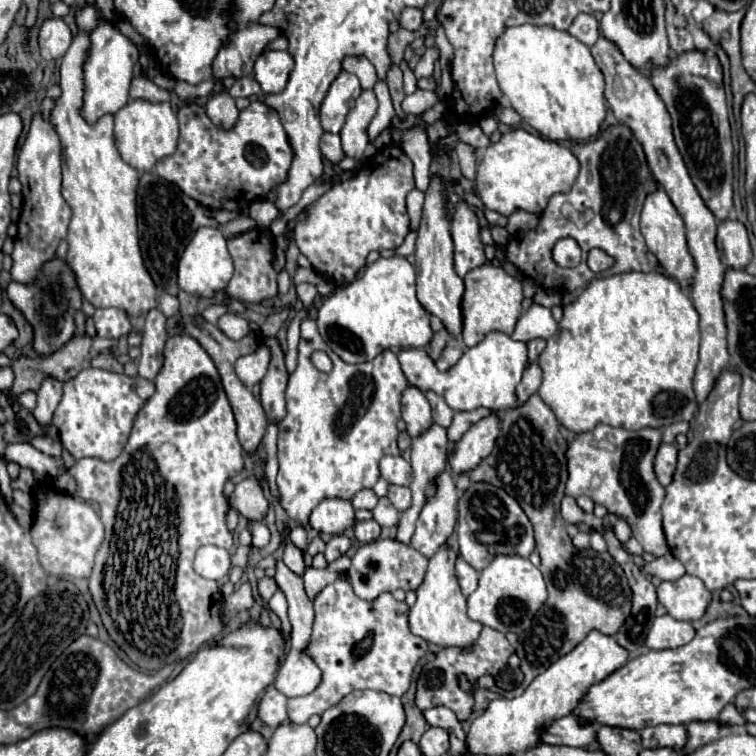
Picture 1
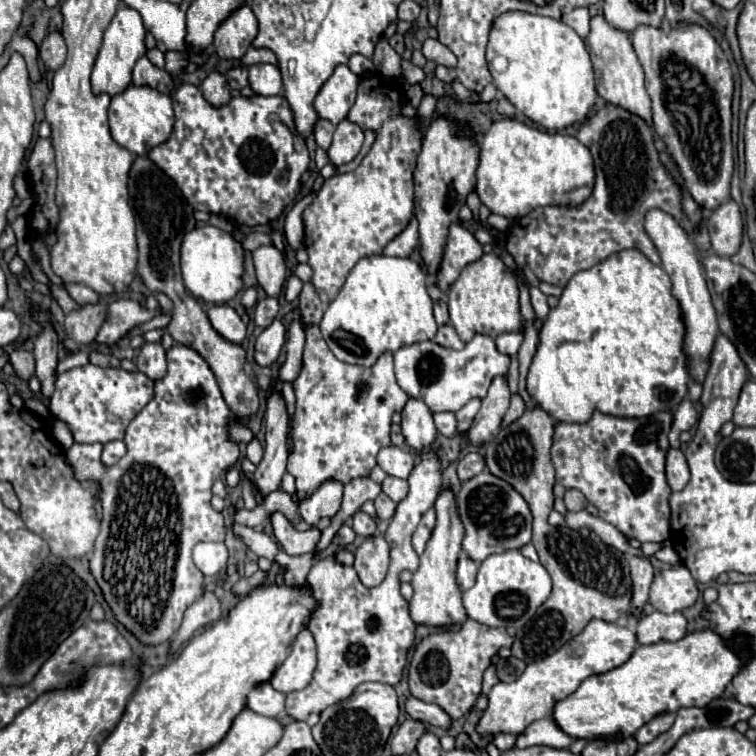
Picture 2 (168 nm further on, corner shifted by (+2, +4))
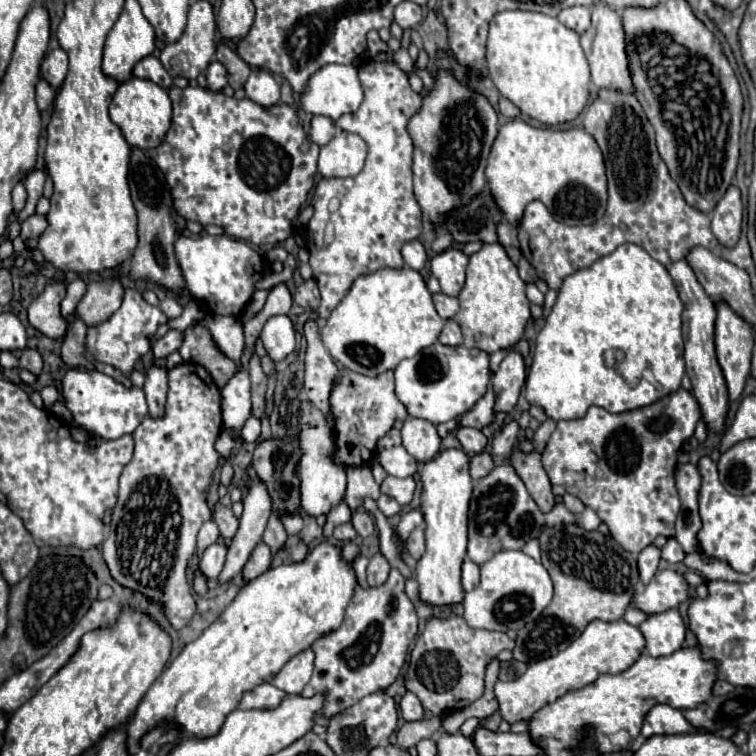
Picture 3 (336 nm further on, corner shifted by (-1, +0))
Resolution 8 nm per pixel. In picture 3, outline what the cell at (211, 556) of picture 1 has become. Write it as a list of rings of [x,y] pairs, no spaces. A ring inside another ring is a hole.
[[[215,543],[215,545],[207,547],[199,559],[201,573],[207,579],[215,579],[223,571],[225,559],[227,559],[227,547],[223,543]]]

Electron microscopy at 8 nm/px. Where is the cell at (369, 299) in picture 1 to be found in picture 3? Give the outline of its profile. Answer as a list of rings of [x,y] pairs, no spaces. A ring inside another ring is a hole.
[[[385,267],[353,281],[345,299],[333,309],[321,329],[321,341],[331,357],[343,367],[375,377],[387,369],[395,369],[399,361],[433,345],[443,323],[445,321],[437,315],[431,293],[419,271],[411,267]]]

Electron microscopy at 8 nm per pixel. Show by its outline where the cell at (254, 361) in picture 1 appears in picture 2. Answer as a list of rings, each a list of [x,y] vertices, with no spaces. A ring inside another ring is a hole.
[[[274,319],[272,325],[268,325],[256,339],[254,351],[256,363],[262,367],[270,367],[278,359],[284,343],[286,343],[286,327],[282,325],[282,321]]]

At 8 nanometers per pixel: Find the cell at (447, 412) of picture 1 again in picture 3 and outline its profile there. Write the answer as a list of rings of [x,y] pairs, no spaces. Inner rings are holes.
[[[457,427],[455,429],[455,437],[459,439],[461,447],[465,451],[471,453],[481,453],[487,445],[487,437],[479,431],[479,429],[471,429],[471,427]]]

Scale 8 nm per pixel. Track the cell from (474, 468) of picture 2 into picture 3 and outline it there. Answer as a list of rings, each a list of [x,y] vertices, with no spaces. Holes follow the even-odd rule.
[[[477,453],[477,455],[473,455],[471,461],[469,461],[471,479],[477,481],[477,479],[485,477],[493,467],[495,467],[495,463],[493,463],[493,457],[489,453]]]

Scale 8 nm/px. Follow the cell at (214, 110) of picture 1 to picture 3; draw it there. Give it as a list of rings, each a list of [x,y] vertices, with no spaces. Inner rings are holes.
[[[213,61],[207,69],[207,89],[219,93],[227,85],[227,71],[219,61]]]

